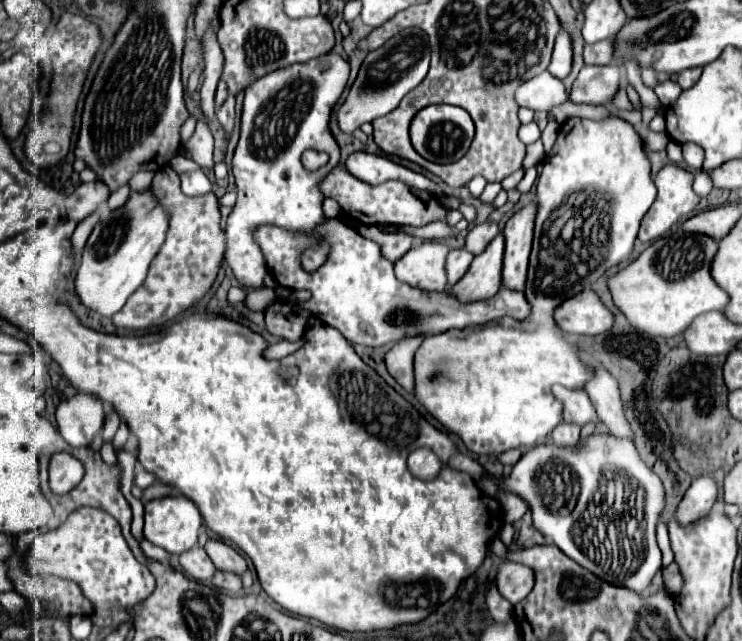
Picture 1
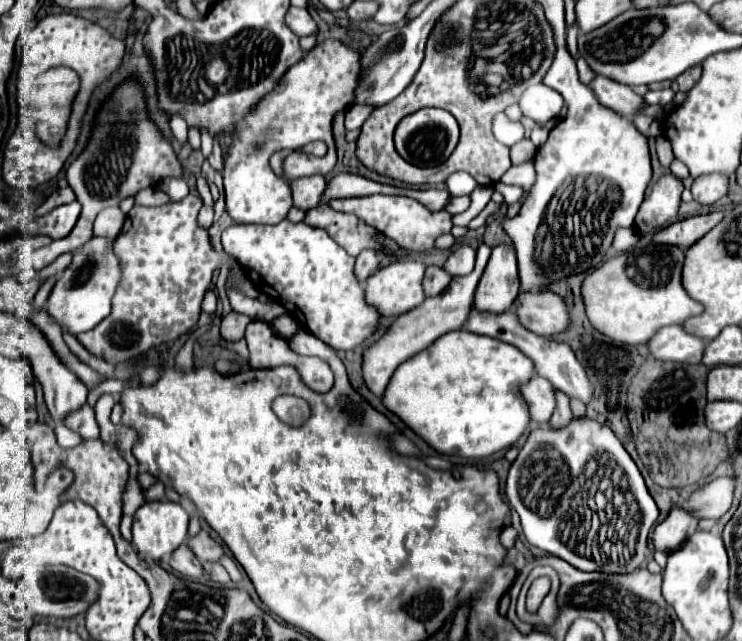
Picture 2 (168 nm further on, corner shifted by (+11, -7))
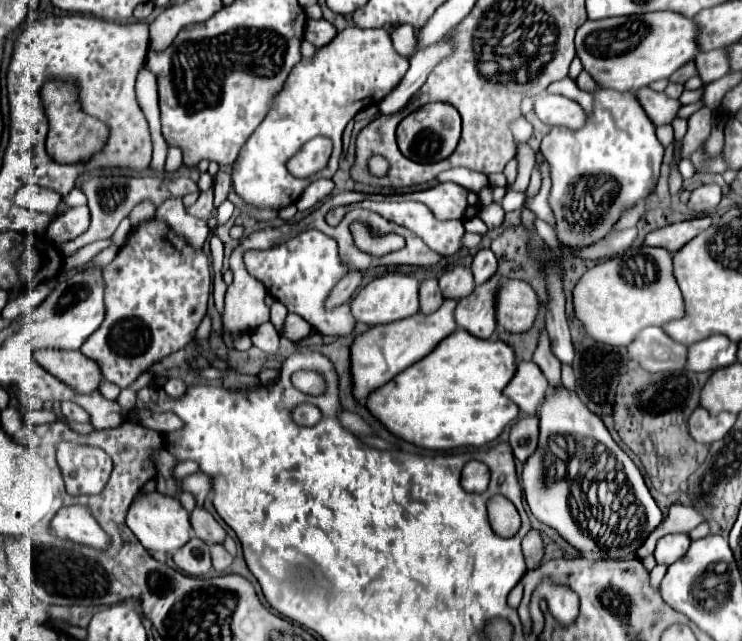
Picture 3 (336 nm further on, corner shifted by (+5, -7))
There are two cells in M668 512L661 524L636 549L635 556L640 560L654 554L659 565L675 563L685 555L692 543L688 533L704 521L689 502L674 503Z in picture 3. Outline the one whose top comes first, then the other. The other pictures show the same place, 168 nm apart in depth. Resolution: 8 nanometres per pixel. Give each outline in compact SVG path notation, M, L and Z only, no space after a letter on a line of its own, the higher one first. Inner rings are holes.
M682 502L681 504L674 503L668 512L667 517L664 517L661 524L636 549L635 556L640 560L647 557L647 555L654 554L657 541L665 535L688 534L694 527L696 528L697 525L700 525L704 521L703 516L700 516L699 512L696 512L696 509L690 506L689 502Z
M686 533L665 535L657 541L654 551L656 563L667 566L675 563L685 555L691 543L692 540Z

